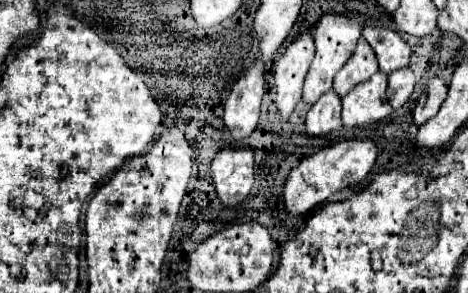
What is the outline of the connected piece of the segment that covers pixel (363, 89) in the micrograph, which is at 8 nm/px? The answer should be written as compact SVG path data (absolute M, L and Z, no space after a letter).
M374 73L368 81L350 89L342 97L342 123L344 127L364 127L376 123L392 113L386 99L388 77L384 73Z

